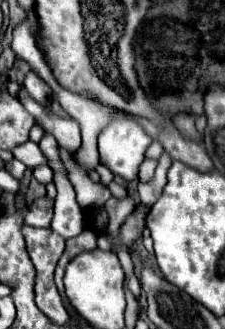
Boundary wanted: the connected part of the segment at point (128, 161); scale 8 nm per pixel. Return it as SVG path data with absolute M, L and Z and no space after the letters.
M118 115L100 135L98 151L108 169L128 182L138 179L138 169L152 139L128 115Z

